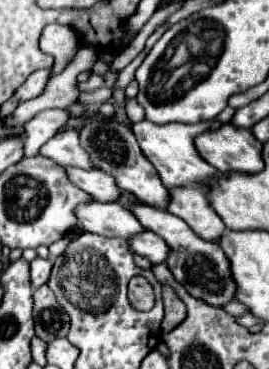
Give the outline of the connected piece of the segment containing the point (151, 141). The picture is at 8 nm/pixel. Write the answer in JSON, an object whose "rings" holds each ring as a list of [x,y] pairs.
{"rings":[[[227,107],[225,111],[222,111],[211,121],[204,121],[197,123],[197,125],[171,123],[167,127],[155,125],[155,123],[143,119],[139,123],[133,123],[133,133],[137,135],[137,141],[139,141],[145,157],[153,163],[153,167],[157,169],[157,173],[159,173],[165,187],[183,187],[183,185],[201,187],[205,181],[209,181],[209,179],[213,179],[217,175],[217,169],[211,167],[207,161],[203,161],[199,157],[199,153],[195,151],[195,145],[193,145],[193,137],[199,135],[201,131],[205,131],[209,125],[212,125],[217,120],[222,124],[229,123],[233,119],[233,115],[235,115],[235,109]]]}

